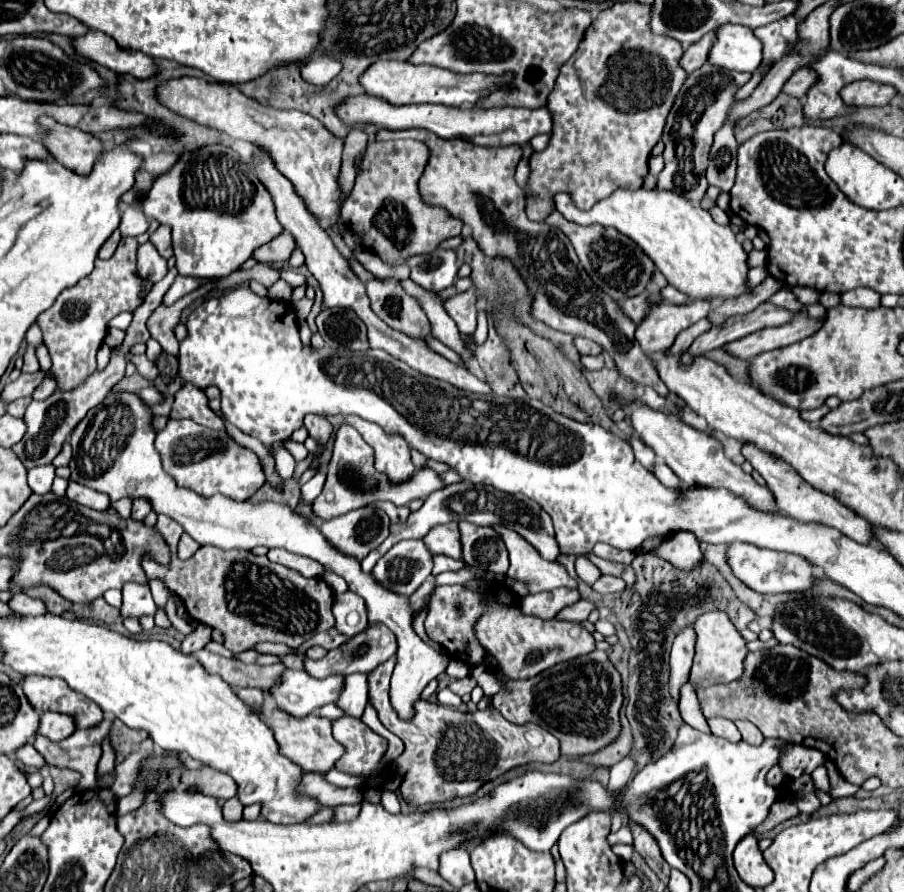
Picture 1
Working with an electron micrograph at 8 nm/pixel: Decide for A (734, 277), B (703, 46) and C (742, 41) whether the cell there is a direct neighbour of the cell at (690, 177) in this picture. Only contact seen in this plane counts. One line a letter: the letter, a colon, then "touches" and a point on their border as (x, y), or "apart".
A: touches (678, 193)
B: touches (698, 67)
C: touches (727, 68)

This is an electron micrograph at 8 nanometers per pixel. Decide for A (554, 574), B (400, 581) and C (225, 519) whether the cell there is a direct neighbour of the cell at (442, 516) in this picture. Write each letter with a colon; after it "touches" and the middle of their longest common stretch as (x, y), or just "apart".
A: touches (525, 540)
B: touches (391, 547)
C: touches (363, 569)

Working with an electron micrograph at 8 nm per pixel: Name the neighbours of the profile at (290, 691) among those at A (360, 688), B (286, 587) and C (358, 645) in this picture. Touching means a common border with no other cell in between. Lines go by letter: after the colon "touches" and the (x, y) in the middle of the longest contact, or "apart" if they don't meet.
A: touches (341, 690)
B: apart
C: touches (322, 677)

